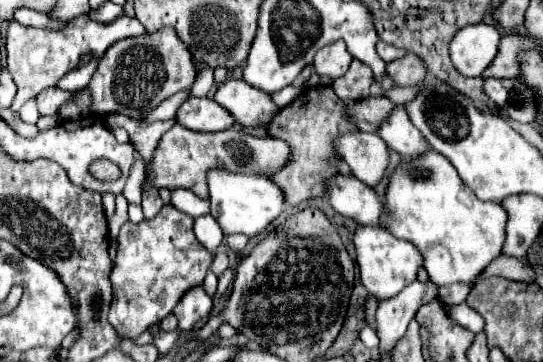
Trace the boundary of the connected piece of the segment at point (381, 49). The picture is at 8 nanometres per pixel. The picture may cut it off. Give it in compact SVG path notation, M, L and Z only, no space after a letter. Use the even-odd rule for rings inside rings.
M378 42L376 44L376 50L380 54L380 58L384 62L392 62L392 60L398 60L398 58L404 58L406 56L406 50L400 50L396 46L388 46L386 42Z

